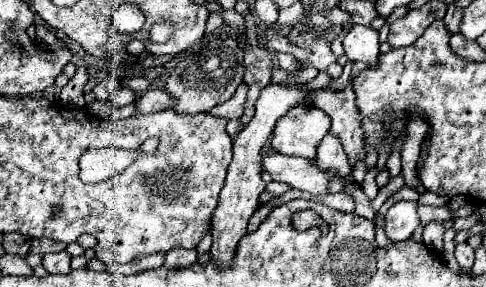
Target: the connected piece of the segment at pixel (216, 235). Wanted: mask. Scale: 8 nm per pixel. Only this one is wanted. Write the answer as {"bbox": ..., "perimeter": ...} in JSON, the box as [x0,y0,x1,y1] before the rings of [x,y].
{"bbox":[210,83,306,267],"perimeter":[[[270,83],[262,89],[258,101],[256,101],[256,115],[254,119],[238,133],[234,139],[234,157],[228,167],[226,183],[220,191],[218,205],[212,213],[212,249],[210,249],[210,259],[216,261],[220,267],[226,267],[232,261],[236,243],[240,241],[240,235],[246,233],[248,219],[252,213],[260,207],[258,197],[266,189],[266,183],[262,181],[262,167],[260,167],[260,149],[268,141],[268,137],[274,131],[276,121],[294,105],[298,105],[306,95],[306,89],[300,83],[288,83],[288,85],[276,85]]]}

